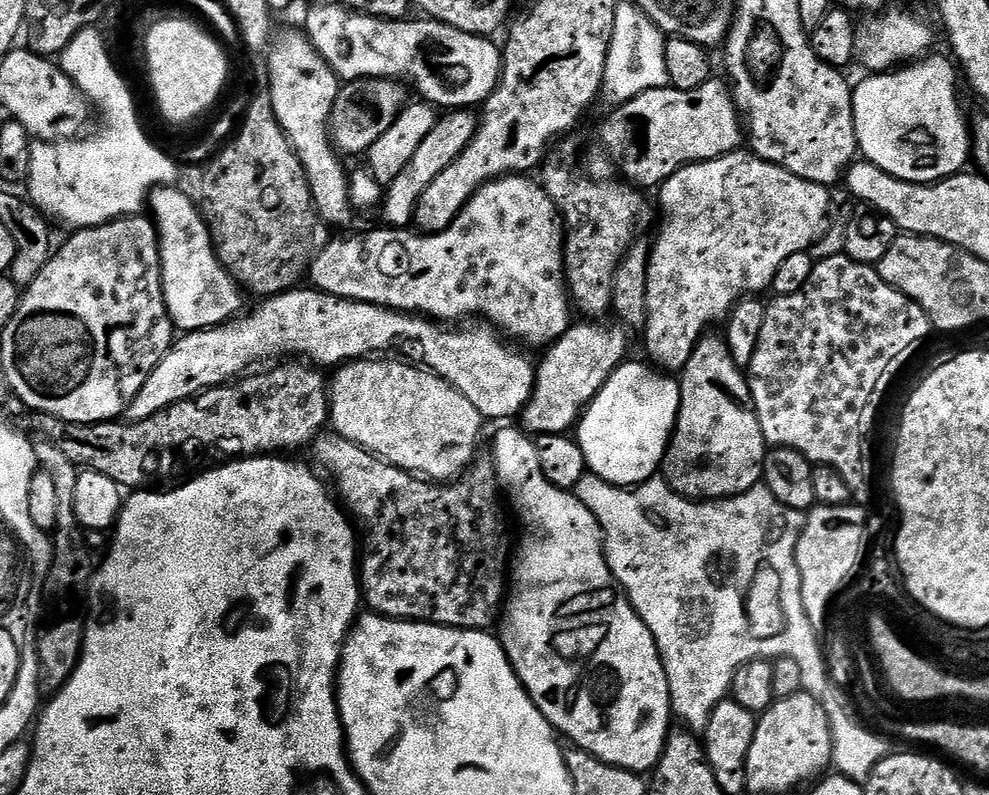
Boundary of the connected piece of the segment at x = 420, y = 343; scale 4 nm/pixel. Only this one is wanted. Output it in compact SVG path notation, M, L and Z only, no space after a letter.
M297 286L291 288L288 292L280 292L277 296L269 296L253 310L249 316L241 315L239 318L233 318L224 324L216 324L213 328L197 328L195 330L188 330L183 333L184 336L173 343L172 349L164 355L162 362L158 362L158 366L154 366L154 370L150 374L150 378L146 378L146 386L142 386L142 390L138 390L138 398L134 398L134 402L130 402L128 411L126 413L129 421L145 420L154 414L158 414L162 410L166 410L166 406L170 406L174 402L182 402L186 398L196 396L199 392L205 392L208 388L216 388L219 384L227 384L237 378L243 377L249 370L255 369L257 366L263 365L265 362L276 362L281 358L307 358L313 365L325 366L324 364L332 364L331 366L339 366L347 364L353 360L363 360L371 357L373 354L399 354L407 363L417 365L422 368L427 368L428 371L436 373L442 377L446 382L450 382L450 386L454 386L454 390L458 390L462 394L466 394L466 399L473 404L478 410L478 414L484 416L485 421L492 422L492 420L500 420L496 422L508 422L511 418L519 417L523 412L524 407L528 405L528 399L532 397L532 387L536 384L536 369L537 365L532 364L532 360L521 350L515 343L509 342L501 333L497 332L495 328L489 326L484 322L476 322L473 328L464 328L468 326L445 326L443 323L437 322L429 317L413 314L410 312L395 312L392 308L383 308L377 304L367 304L361 300L342 300L339 296L332 296L329 292L322 292L315 287Z

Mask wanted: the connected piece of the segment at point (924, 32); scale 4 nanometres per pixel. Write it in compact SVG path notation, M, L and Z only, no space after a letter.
M889 6L875 14L868 14L856 25L854 50L855 63L868 68L869 73L883 74L897 66L907 65L927 57L933 51L932 43L936 40L936 32L920 16L907 12L904 8Z

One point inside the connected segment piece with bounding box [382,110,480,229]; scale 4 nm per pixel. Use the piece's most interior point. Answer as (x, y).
(454, 130)

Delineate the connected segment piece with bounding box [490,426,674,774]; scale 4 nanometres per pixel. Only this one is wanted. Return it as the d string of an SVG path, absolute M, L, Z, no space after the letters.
M500 426L496 437L492 440L492 453L490 459L496 467L496 478L502 489L503 495L512 503L516 516L520 519L520 545L515 545L514 559L510 564L510 583L506 588L506 599L502 605L502 619L499 621L498 639L508 655L512 668L516 671L516 677L523 684L532 701L538 706L538 710L548 719L549 724L561 737L569 736L571 743L584 752L589 752L604 764L612 764L616 768L625 768L637 774L648 774L656 767L660 755L664 749L664 743L668 741L670 725L673 723L672 703L670 702L670 686L666 678L666 670L662 666L662 658L654 638L648 627L642 622L642 618L632 609L632 603L618 587L616 579L604 557L604 534L600 531L600 523L596 515L584 505L583 499L571 491L555 488L542 474L542 466L538 466L538 450L536 441L523 427L508 428L512 426Z

